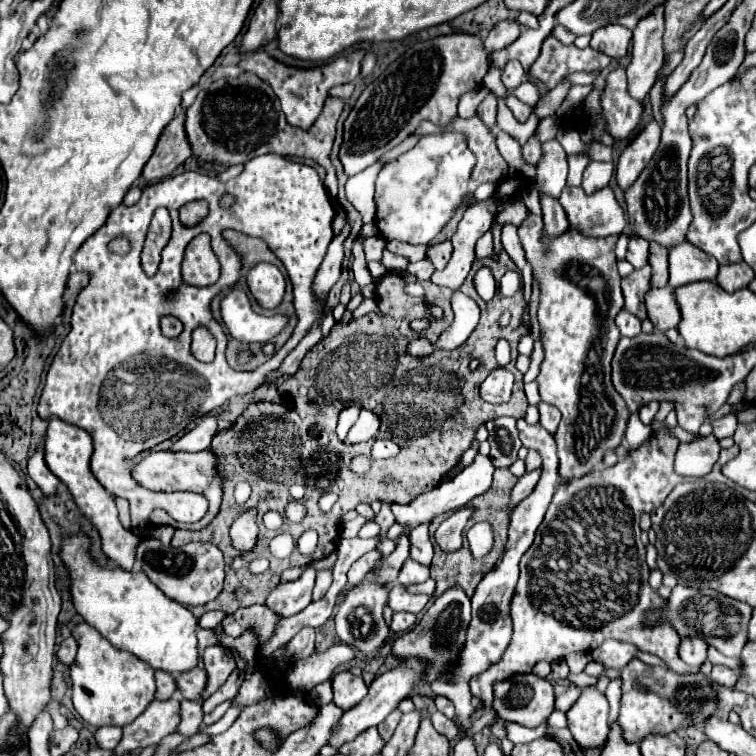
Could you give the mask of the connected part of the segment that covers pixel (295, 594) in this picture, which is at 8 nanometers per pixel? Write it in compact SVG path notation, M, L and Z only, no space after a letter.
M304 568L302 576L294 582L280 582L268 596L266 606L270 606L278 616L294 616L312 602L316 572Z

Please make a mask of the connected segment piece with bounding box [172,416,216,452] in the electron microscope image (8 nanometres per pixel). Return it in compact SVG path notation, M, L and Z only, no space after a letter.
M206 416L194 430L186 432L172 450L186 450L186 452L200 452L204 448L210 448L210 440L216 434L216 418Z

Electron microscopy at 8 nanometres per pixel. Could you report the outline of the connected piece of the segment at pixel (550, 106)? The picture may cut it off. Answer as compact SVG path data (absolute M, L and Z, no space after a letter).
M560 82L554 90L550 90L550 94L546 94L546 96L536 104L534 112L536 112L540 118L556 114L556 110L558 110L560 104L564 102L564 96L568 94L568 90L570 90L570 84L568 84L568 82Z

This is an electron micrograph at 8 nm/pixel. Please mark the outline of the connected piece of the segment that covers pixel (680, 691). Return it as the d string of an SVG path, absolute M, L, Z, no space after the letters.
M632 660L622 670L622 706L620 726L628 742L640 742L646 734L670 734L682 726L702 726L704 718L718 712L716 684L704 674L676 674L662 666L648 666Z

